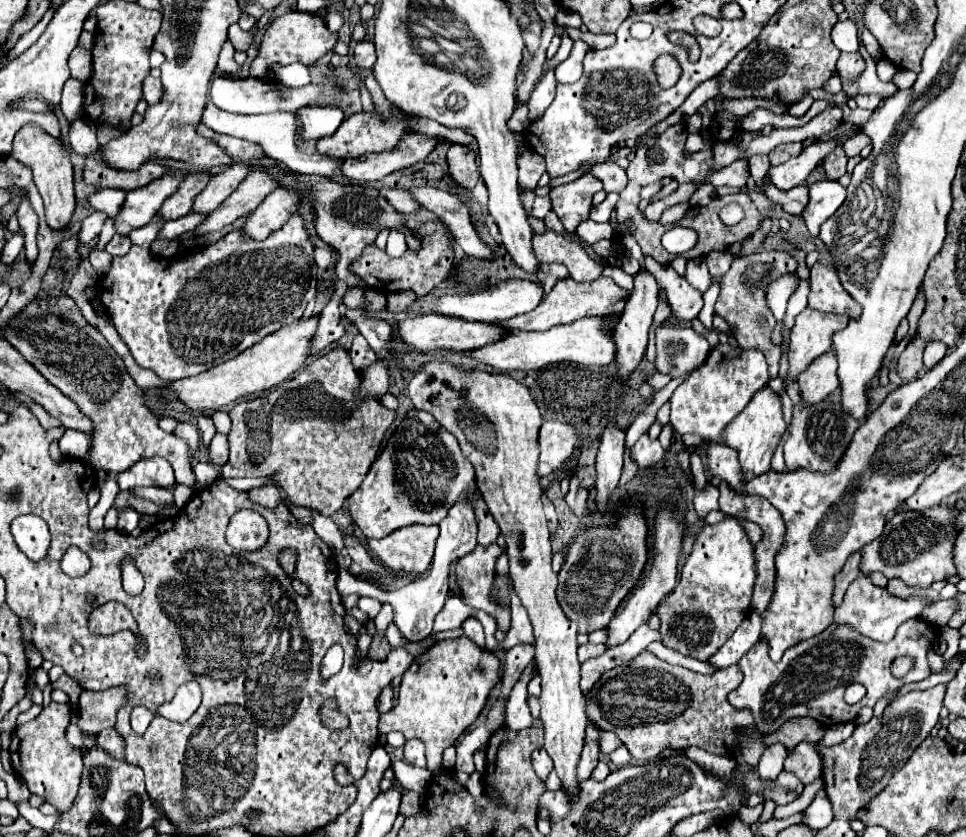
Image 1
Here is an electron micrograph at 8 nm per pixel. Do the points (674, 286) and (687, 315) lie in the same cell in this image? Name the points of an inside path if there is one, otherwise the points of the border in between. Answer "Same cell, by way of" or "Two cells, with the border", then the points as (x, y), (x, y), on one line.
Same cell, by way of (685, 300)

